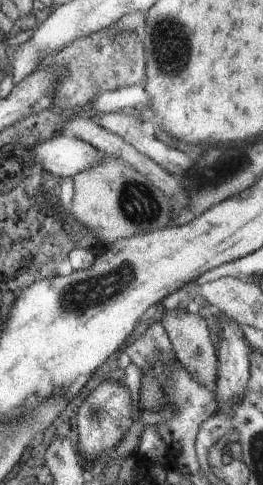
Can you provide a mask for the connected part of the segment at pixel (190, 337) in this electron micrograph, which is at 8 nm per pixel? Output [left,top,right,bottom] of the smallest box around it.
[160,306,218,388]

